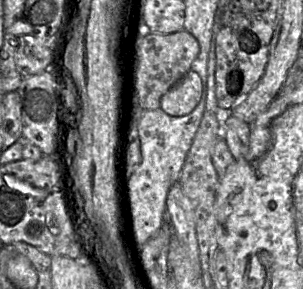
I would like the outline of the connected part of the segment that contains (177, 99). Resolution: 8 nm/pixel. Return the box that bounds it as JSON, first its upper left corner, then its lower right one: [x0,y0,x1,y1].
[161,70,202,117]

